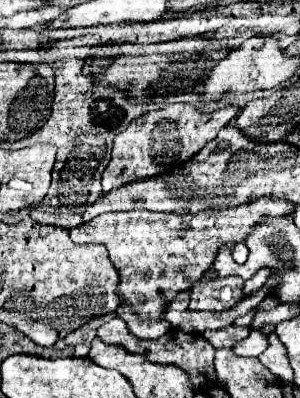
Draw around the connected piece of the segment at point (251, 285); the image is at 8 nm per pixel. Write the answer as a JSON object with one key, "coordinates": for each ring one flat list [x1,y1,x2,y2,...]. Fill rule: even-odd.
{"coordinates":[[262,268,257,271,257,274,255,274,253,278,249,278,249,280,245,282,245,286,243,286,243,290,245,290,245,298,251,296,251,294,255,294,255,292,267,282,267,278,270,274,271,270,269,270,269,268]]}

